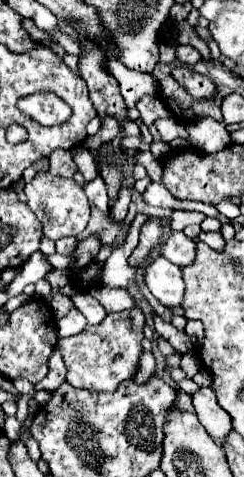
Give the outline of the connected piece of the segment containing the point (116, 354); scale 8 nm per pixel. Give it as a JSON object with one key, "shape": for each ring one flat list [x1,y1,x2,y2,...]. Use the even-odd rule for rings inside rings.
{"shape":[[127,309,119,313,109,313,103,323,89,325,79,335,59,339,63,361,67,365,67,383,77,389,87,389,91,393,113,393,119,383,131,379,139,369,145,323,147,317,141,309]]}

